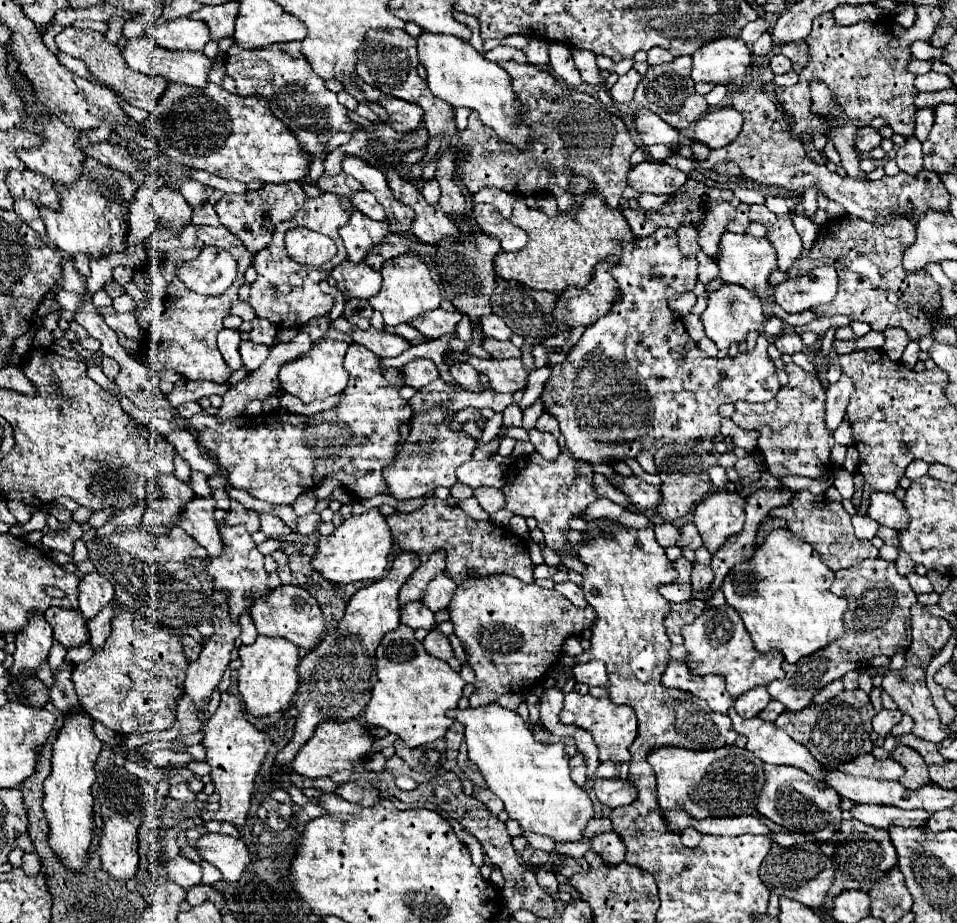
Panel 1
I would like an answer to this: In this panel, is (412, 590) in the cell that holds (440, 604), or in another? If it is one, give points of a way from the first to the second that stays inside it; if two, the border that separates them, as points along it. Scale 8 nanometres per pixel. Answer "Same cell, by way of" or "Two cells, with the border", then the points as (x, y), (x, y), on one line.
Two cells, with the border (423, 601), (423, 593), (424, 590), (426, 590), (426, 588), (428, 587), (430, 580), (435, 579), (435, 577), (439, 575), (440, 572), (444, 571)

